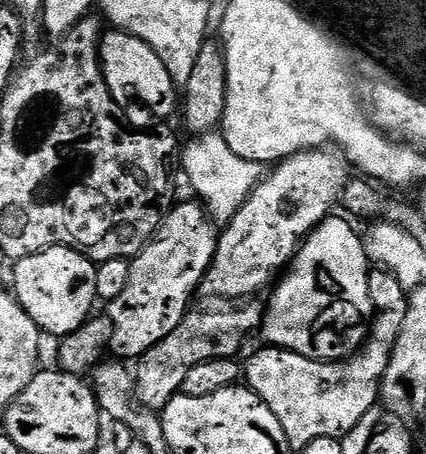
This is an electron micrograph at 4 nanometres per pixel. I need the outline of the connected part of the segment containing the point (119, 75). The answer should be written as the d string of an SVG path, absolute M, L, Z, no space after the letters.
M108 31L100 38L100 72L108 84L110 95L115 101L141 101L148 109L153 109L160 119L168 119L178 109L178 87L170 79L170 71L166 71L166 63L154 55L154 51L142 39L129 33Z

